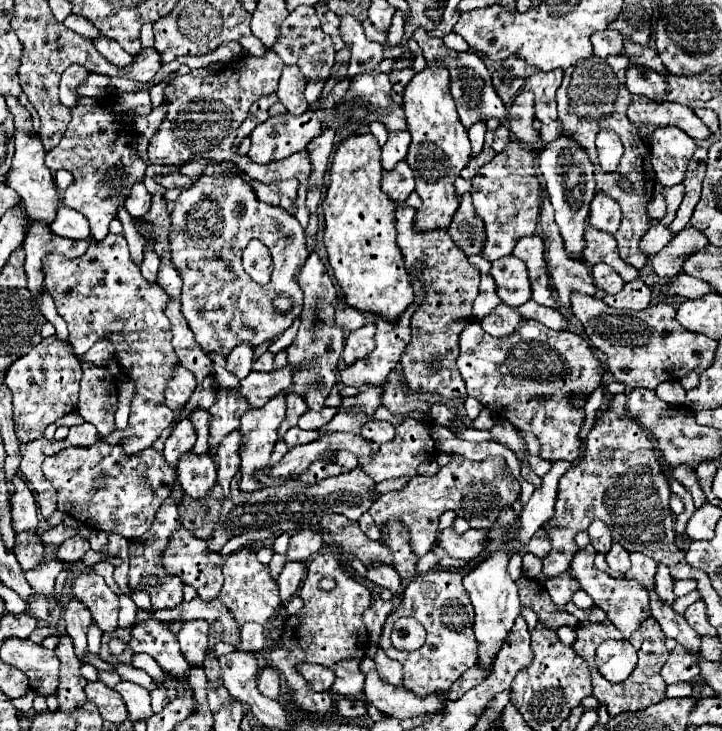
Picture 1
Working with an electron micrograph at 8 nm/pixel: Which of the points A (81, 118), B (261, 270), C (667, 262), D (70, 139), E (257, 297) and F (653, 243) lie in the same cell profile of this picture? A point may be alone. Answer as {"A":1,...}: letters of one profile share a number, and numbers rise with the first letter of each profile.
{"A":1,"B":2,"C":3,"D":1,"E":4,"F":5}

